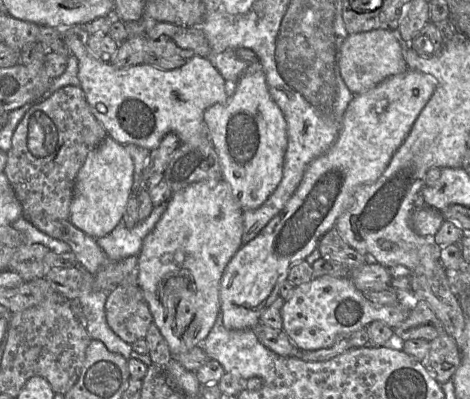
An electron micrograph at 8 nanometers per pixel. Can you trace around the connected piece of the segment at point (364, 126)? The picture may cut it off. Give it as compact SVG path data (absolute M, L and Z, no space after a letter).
M408 69L353 98L345 111L343 126L334 145L308 166L298 188L282 211L254 239L242 245L224 268L219 298L220 313L226 329L252 329L260 322L261 313L279 296L280 287L291 267L305 260L317 248L320 238L336 227L339 217L351 206L356 190L362 185L374 183L383 174L434 90L434 81L429 76Z

